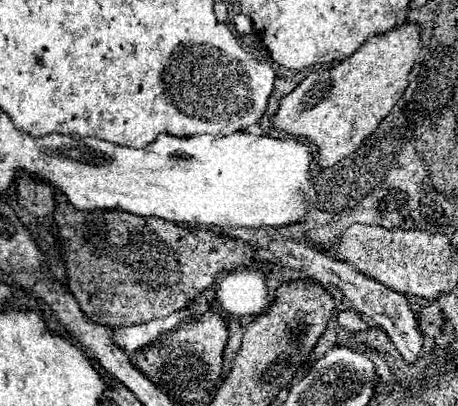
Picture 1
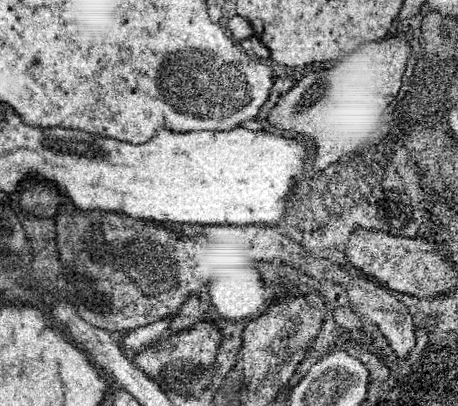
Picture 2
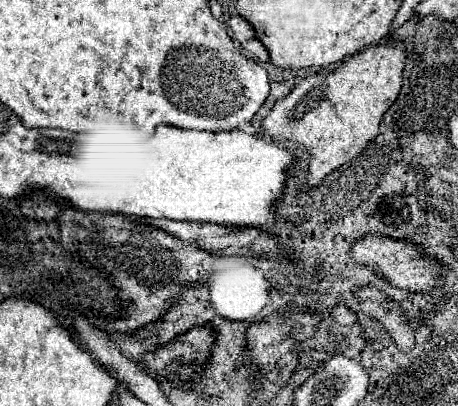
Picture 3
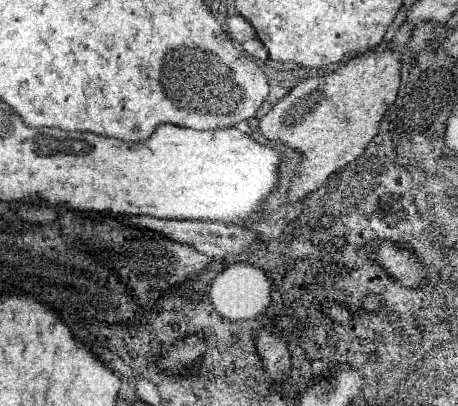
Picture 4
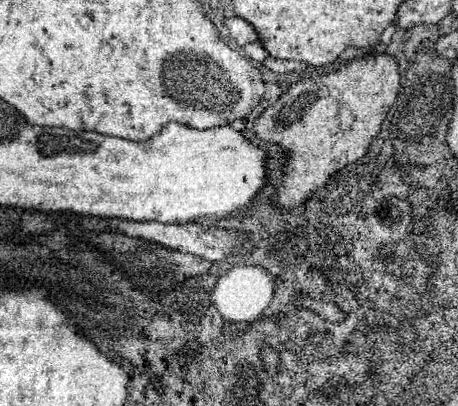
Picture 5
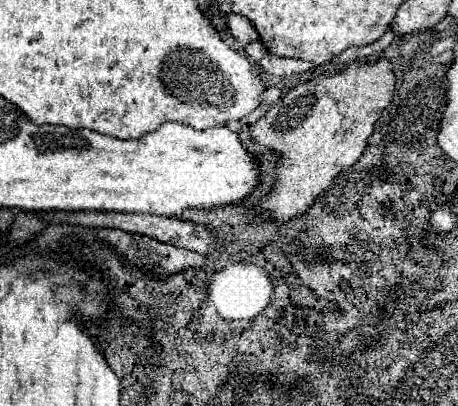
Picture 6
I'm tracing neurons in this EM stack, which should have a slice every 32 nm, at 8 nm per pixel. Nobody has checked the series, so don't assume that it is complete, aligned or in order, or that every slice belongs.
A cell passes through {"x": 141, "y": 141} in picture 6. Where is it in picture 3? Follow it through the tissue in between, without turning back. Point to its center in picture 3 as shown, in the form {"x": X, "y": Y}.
{"x": 232, "y": 179}

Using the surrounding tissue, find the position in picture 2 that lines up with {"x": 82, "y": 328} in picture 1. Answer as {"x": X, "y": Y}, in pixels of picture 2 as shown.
{"x": 78, "y": 329}

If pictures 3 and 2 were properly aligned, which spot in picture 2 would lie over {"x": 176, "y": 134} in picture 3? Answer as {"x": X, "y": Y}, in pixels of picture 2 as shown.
{"x": 176, "y": 135}

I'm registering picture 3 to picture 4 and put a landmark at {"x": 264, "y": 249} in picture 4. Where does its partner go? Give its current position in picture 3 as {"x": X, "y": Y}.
{"x": 264, "y": 249}

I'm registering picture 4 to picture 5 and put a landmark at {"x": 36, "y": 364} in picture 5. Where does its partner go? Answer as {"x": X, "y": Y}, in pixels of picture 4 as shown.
{"x": 36, "y": 367}

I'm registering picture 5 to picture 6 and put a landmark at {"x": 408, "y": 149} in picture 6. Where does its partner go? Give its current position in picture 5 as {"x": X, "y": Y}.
{"x": 415, "y": 150}

